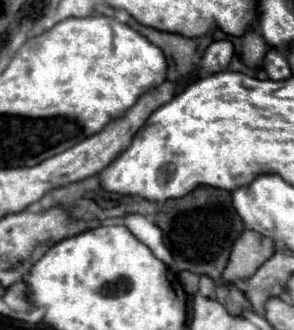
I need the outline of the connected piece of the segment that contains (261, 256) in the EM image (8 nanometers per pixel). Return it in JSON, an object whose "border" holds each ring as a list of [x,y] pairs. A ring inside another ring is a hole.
{"border":[[[245,229],[231,249],[229,263],[223,271],[223,281],[233,283],[235,279],[251,277],[251,273],[255,273],[255,269],[271,257],[271,253],[275,253],[275,243],[271,239]]]}

